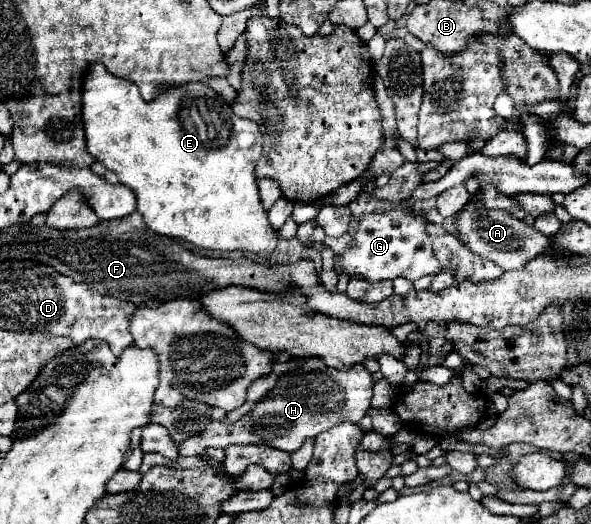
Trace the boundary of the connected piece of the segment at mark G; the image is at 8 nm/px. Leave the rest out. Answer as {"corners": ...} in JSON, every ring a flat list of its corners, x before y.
{"corners":[[398,206,384,212,364,214,348,250,336,256,336,266,342,268,342,272,346,274,360,274,370,282,392,280,396,276,416,280,426,274,436,274,440,266,434,258,428,234,424,232,424,222,424,216,414,216,414,212,402,212]]}

